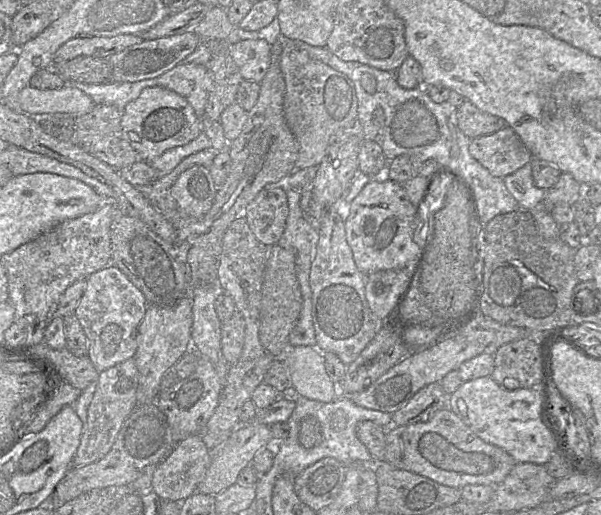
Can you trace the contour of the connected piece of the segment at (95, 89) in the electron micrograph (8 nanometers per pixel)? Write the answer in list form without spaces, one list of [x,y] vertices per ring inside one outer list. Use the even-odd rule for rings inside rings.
[[[157,78],[138,82],[107,82],[103,84],[82,84],[65,81],[98,104],[111,105],[122,114],[127,104],[136,100],[143,89],[157,87]]]

